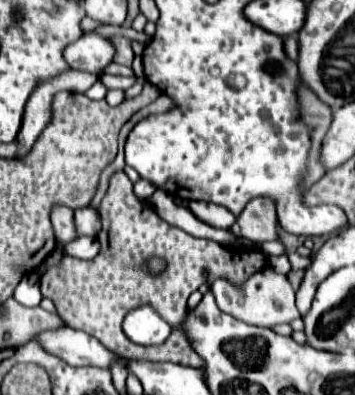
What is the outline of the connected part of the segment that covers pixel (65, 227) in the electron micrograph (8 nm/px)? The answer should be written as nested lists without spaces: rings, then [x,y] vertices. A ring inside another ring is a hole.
[[[56,207],[52,209],[52,223],[54,223],[54,233],[56,233],[56,241],[66,247],[68,243],[72,243],[78,233],[76,233],[76,225],[74,225],[74,211],[68,207]]]

